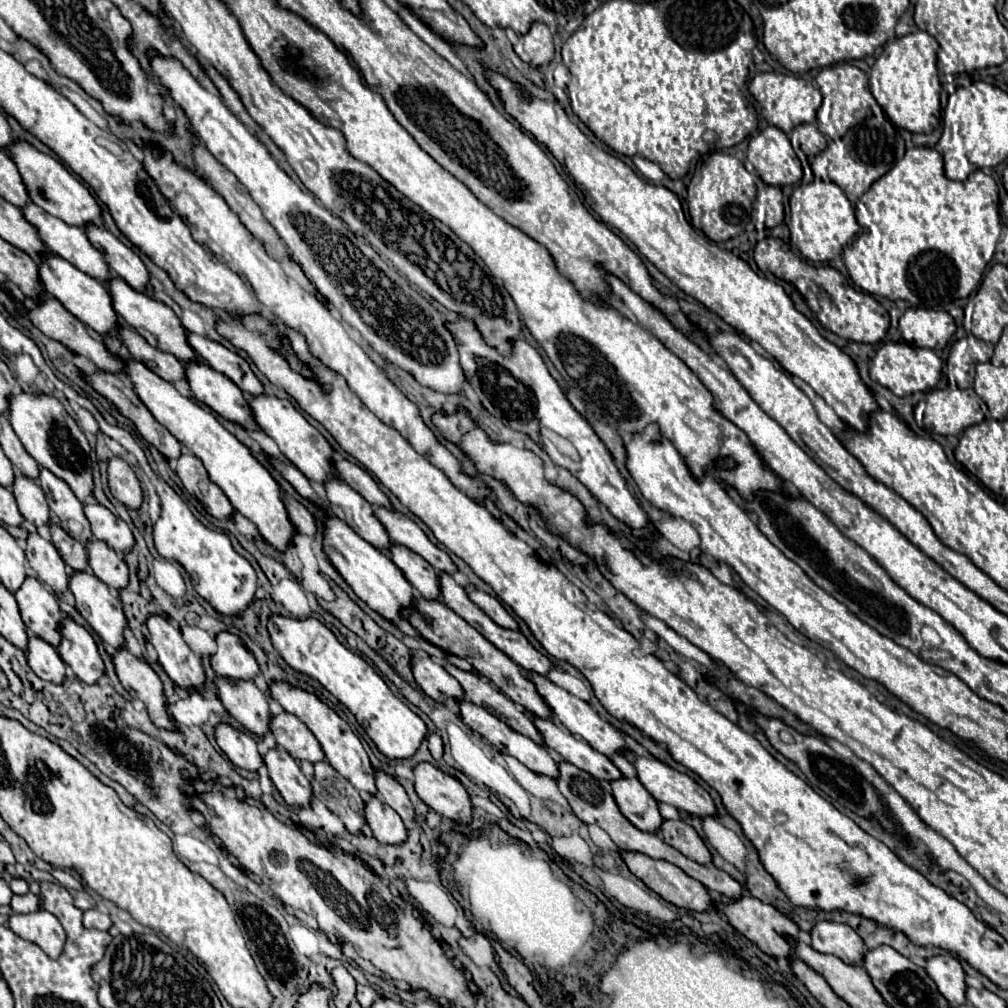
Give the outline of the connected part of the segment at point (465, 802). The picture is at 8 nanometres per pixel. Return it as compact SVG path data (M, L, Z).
M419 762L413 768L413 786L417 796L433 808L437 814L469 822L471 820L471 800L461 782L429 762Z

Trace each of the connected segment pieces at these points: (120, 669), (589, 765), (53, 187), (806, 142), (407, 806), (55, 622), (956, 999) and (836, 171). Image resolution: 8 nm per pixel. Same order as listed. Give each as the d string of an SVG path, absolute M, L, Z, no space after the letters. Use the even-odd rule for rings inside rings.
M119 648L111 654L115 672L123 684L123 688L133 696L139 698L157 728L173 728L171 716L167 712L167 700L163 694L163 684L153 668L139 656L131 654L129 648Z
M535 718L535 726L541 732L541 736L545 738L547 748L559 752L567 762L571 762L577 768L589 772L593 778L607 780L607 782L623 778L621 770L607 756L593 750L587 742L581 742L581 740L573 738L571 732L557 726L553 720Z
M19 142L19 144L11 144L7 148L11 160L17 164L21 178L25 180L25 186L29 190L29 198L31 202L35 202L37 206L41 206L45 212L61 218L63 222L77 226L77 228L87 228L93 222L101 220L101 206L99 202L91 196L91 192L75 180L75 176L71 172L67 172L55 158L39 152L37 148L33 148L27 142Z
M801 124L801 126L795 127L789 138L802 165L803 178L801 183L807 184L813 180L813 172L808 156L815 156L819 152L823 152L827 148L827 140L817 130L817 126L813 126L813 124Z
M373 768L373 772L375 772L375 786L377 786L379 798L385 804L389 804L401 816L401 820L405 822L405 826L409 828L413 824L415 812L413 812L413 806L411 806L411 800L407 796L405 788L393 776L385 774L383 770Z
M27 576L21 588L15 592L15 600L25 626L39 638L57 646L61 640L59 620L63 614L53 592L41 580Z
M933 956L927 960L925 970L929 976L933 976L939 992L949 1000L951 1006L961 1006L967 1002L967 974L955 956Z
M877 106L877 112L873 112L873 116L869 116L869 120L863 120L861 124L855 124L849 132L845 132L845 136L841 140L843 140L843 146L847 148L849 156L831 158L829 178L855 204L861 198L861 194L891 168L893 162L903 158L905 140L901 138L899 130L893 126L893 122L885 116L885 112L879 106Z

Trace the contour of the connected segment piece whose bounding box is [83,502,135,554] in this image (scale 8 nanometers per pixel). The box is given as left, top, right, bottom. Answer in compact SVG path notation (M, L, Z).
M87 502L83 510L95 538L103 540L109 548L113 548L119 554L125 554L133 548L135 544L133 534L117 514L113 514L109 508L105 508L99 502Z

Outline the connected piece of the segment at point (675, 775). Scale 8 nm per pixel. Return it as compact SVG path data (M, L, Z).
M625 752L623 754L635 768L637 768L637 778L639 782L647 788L647 792L657 800L657 802L665 802L665 804L671 804L675 806L679 812L685 812L689 816L697 816L697 818L703 818L703 816L717 816L717 810L715 810L715 804L713 804L713 798L709 796L707 790L703 790L695 780L691 780L687 774L681 774L677 772L675 768L659 762L659 760L649 760L645 756L639 756L635 752Z

